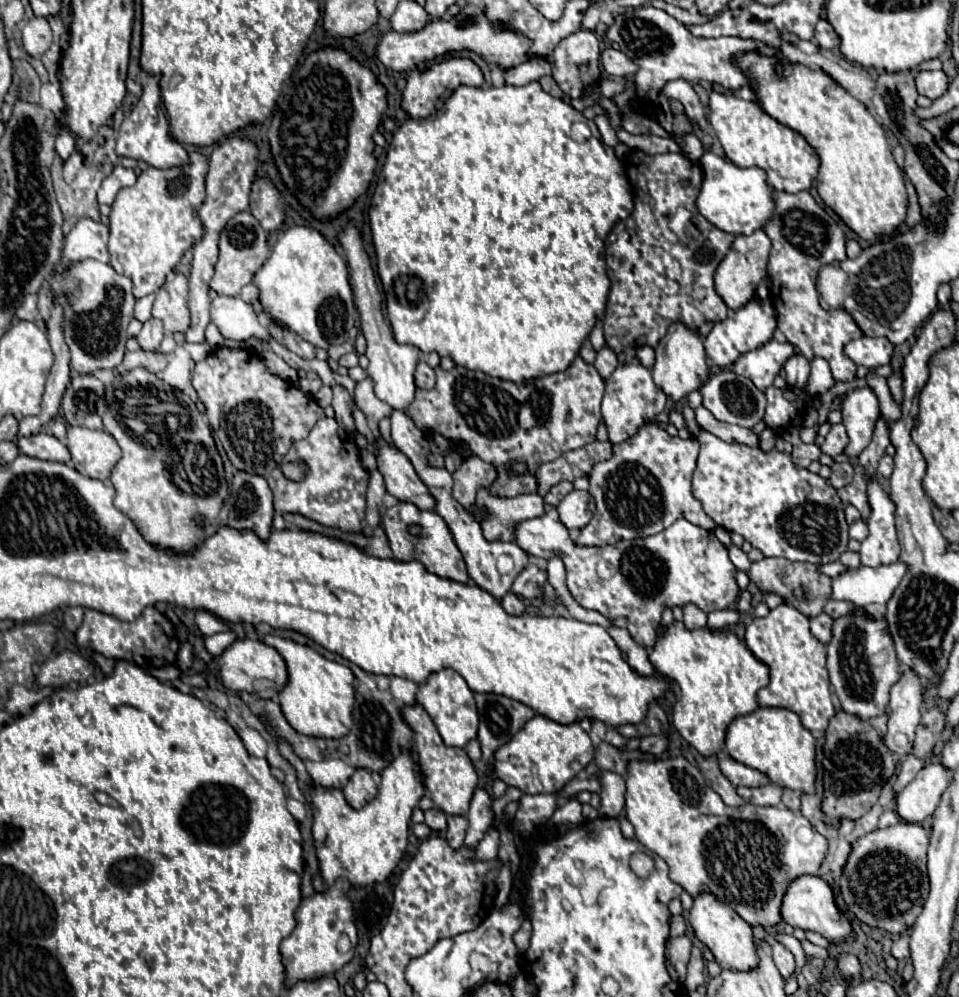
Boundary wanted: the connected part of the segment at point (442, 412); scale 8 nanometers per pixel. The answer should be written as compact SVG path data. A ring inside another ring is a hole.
M575 357L567 371L545 375L543 385L539 383L543 379L517 385L481 371L469 371L461 365L455 365L451 371L437 367L435 373L435 389L417 389L409 413L417 427L441 433L455 443L465 441L477 457L493 463L499 471L497 481L489 487L493 495L513 497L519 493L535 493L535 467L569 449L579 449L595 441L601 417L603 379L597 369L581 357ZM513 461L527 463L529 475L511 475L509 469Z

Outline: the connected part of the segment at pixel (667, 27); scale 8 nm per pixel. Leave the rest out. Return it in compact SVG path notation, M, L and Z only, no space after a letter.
M651 5L641 9L627 9L625 13L615 15L613 25L607 27L607 39L615 41L619 49L641 69L635 75L637 93L643 101L655 101L663 89L665 83L673 79L685 79L689 83L693 81L711 81L719 83L725 89L739 89L749 79L743 75L743 71L735 65L733 57L741 55L745 51L761 51L765 55L775 55L777 49L751 39L739 39L739 37L717 37L717 39L703 39L689 33L689 29L667 15L663 9L655 9Z

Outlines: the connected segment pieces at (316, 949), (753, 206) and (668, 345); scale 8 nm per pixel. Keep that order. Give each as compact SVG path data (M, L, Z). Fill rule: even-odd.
M337 879L325 891L313 891L311 895L303 897L295 911L295 919L297 919L297 925L293 933L281 943L283 965L287 969L289 981L331 975L353 959L353 953L357 947L357 929L353 923L351 901L343 891L343 879ZM341 937L349 939L351 943L349 949L339 947Z
M705 153L701 157L701 167L703 187L697 197L697 209L711 225L733 235L751 235L755 229L761 229L769 221L773 215L773 197L763 169L741 169L715 153Z
M673 323L667 335L657 345L653 381L667 393L669 399L679 401L681 397L699 389L707 379L709 379L709 367L707 367L707 353L703 347L703 337L695 329L683 323Z

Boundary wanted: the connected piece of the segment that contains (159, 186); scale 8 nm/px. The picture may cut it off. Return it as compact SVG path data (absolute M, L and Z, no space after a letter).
M189 151L189 163L171 169L147 167L137 183L117 193L109 215L109 253L117 273L133 281L137 299L155 293L165 277L179 263L185 249L193 247L203 237L203 225L197 209L205 199L207 157L199 151Z

